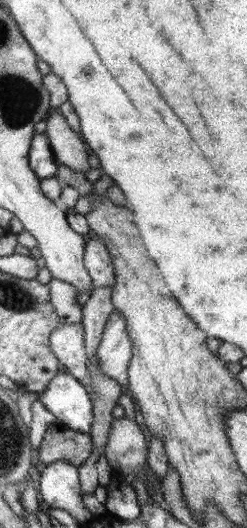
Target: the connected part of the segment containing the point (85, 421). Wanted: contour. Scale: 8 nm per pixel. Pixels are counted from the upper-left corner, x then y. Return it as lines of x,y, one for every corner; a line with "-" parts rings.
60,371
37,400
56,416
58,423
69,430
91,435
94,420
93,400
84,384
72,375

